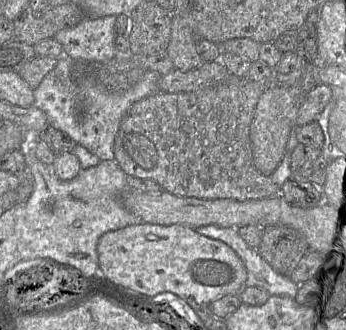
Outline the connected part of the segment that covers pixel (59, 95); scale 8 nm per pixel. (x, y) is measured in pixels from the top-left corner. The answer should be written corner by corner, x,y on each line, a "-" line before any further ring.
62,55
57,64
33,90
33,106
42,110
51,126
65,132
76,144
96,155
100,161
114,160
113,146
122,118
129,107
142,98
161,92
161,74
143,71
141,78
123,92
108,92
101,87
78,87
71,81
74,59

